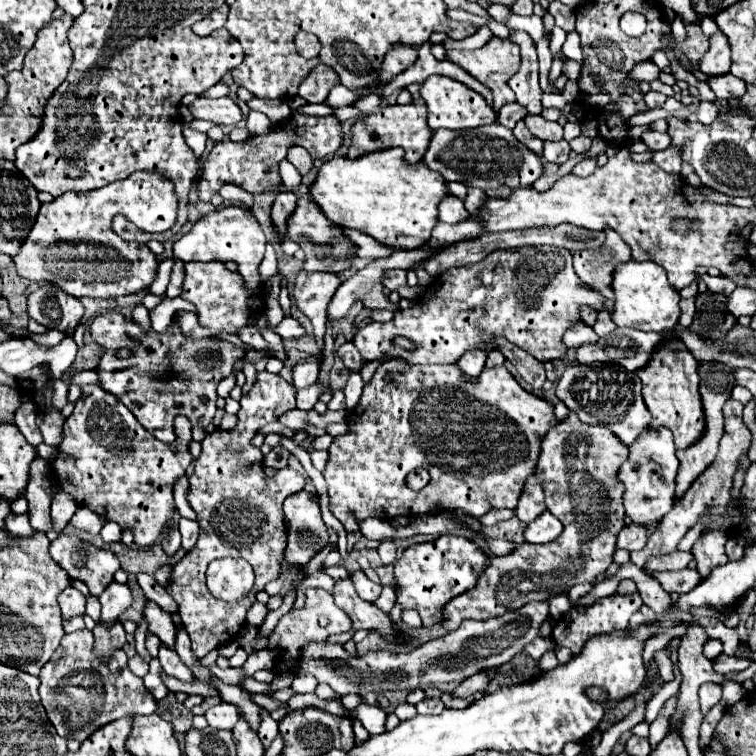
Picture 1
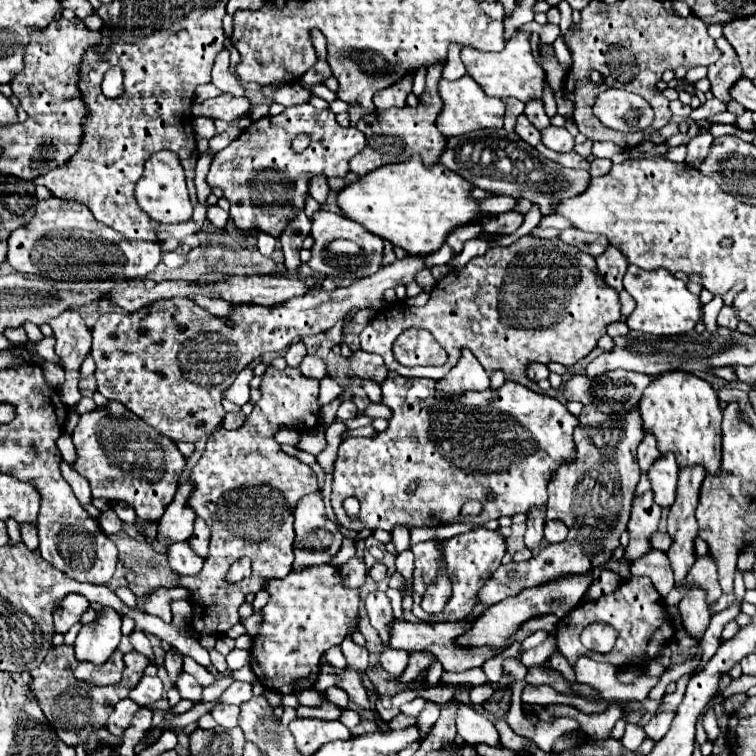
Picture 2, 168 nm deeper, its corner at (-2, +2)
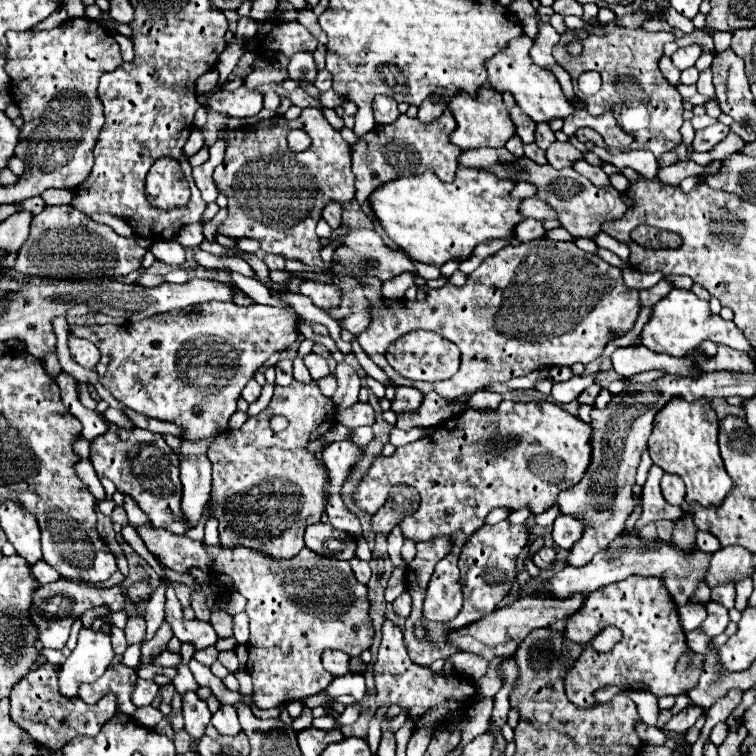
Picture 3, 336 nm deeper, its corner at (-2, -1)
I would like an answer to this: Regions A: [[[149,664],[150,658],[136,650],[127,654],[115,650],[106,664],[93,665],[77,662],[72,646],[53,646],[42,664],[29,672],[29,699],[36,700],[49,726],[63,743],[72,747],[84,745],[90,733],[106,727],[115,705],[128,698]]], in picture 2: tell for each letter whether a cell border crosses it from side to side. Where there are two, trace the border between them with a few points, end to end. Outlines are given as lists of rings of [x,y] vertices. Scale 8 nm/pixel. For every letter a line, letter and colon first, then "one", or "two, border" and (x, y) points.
A: two, border (124, 654), (120, 681), (98, 687), (89, 686), (74, 677), (73, 672), (78, 662)

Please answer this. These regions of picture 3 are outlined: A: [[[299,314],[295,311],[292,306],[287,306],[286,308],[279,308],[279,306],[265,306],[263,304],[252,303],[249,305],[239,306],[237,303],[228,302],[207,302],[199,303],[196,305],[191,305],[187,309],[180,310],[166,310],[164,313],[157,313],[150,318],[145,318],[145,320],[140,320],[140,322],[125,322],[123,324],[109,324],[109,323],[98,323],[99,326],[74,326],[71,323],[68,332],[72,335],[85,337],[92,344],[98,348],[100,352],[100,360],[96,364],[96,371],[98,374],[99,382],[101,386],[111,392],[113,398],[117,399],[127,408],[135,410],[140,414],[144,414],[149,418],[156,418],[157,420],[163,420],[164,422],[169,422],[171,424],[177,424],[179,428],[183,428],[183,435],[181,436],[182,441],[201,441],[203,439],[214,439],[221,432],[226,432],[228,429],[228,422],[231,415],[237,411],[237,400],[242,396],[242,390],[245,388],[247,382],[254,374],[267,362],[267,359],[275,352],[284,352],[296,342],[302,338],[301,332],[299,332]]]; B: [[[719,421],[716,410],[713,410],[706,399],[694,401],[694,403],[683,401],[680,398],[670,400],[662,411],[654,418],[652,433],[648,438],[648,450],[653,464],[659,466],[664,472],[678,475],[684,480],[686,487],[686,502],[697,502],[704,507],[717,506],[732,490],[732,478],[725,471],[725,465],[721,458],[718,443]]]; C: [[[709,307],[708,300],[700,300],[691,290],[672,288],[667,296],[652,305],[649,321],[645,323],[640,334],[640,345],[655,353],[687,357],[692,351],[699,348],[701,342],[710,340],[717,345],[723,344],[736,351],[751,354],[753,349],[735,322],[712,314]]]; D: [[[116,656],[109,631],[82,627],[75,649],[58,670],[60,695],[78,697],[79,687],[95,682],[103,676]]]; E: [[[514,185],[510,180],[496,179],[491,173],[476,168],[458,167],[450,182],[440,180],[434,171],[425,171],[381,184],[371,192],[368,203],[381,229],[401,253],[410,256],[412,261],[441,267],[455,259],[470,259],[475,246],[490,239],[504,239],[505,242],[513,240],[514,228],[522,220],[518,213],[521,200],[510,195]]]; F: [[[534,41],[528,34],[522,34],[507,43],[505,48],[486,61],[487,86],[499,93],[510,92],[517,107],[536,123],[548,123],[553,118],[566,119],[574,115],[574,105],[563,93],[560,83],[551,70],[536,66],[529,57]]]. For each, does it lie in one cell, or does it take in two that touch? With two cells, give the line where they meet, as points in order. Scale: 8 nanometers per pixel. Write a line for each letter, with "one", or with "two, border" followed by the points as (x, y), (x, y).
A: one
B: one
C: one
D: one
E: one
F: one

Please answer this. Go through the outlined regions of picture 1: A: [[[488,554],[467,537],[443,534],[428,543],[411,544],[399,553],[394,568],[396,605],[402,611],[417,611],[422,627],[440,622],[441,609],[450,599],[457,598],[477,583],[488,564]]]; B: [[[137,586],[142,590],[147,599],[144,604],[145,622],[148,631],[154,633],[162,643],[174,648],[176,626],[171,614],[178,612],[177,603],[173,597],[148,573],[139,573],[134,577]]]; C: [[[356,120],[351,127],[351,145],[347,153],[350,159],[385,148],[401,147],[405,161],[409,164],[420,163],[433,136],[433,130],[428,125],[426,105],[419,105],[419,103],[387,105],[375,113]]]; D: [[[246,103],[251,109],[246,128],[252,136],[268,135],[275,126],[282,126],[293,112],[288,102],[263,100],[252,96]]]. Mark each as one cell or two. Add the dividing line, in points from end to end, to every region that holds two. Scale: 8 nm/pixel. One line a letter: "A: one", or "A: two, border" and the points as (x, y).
A: one
B: two, border (147, 600), (154, 600), (165, 610), (172, 613)
C: one
D: two, border (251, 110), (254, 109), (262, 112), (276, 125)

